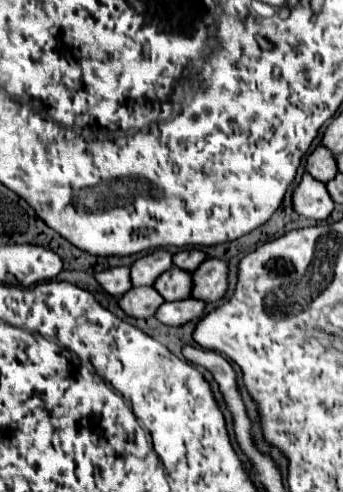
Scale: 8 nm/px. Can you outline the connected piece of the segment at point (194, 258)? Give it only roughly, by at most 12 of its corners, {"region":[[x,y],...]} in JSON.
{"region":[[199,248],[181,250],[173,264],[195,272],[207,254]]}

